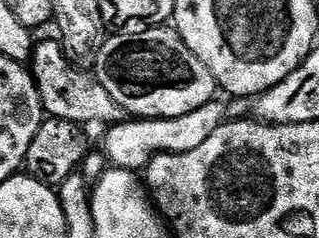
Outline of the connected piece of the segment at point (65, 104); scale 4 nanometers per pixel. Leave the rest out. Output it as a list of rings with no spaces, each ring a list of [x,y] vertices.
[[[57,38],[35,42],[34,53],[30,56],[28,70],[34,77],[34,84],[40,93],[43,112],[49,118],[72,121],[79,125],[86,123],[106,123],[113,125],[127,122],[128,116],[124,108],[112,101],[108,89],[98,83],[97,78],[89,70],[79,69],[70,62],[66,51]]]

